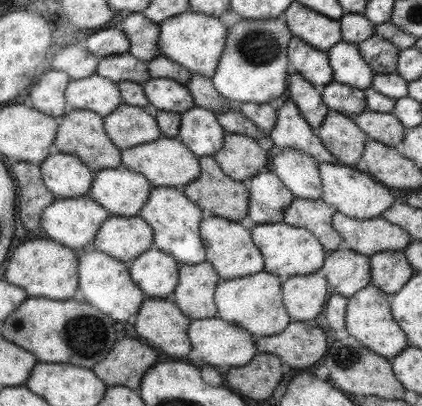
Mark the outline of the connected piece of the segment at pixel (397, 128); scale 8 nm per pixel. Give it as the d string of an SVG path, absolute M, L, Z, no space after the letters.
M366 109L351 118L369 140L395 147L404 138L406 130L394 114Z

